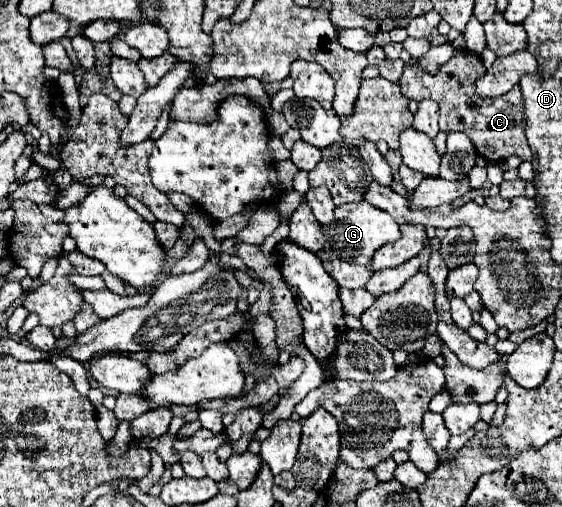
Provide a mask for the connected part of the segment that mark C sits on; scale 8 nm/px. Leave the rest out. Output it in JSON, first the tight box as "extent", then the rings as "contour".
{"extent":[400,49,532,163],"contour":[[[458,49],[454,57],[440,65],[436,73],[428,73],[422,67],[406,65],[400,79],[402,95],[406,99],[422,101],[432,99],[440,107],[440,131],[454,133],[462,131],[472,141],[476,153],[490,163],[502,163],[510,155],[518,155],[522,161],[532,161],[532,151],[524,137],[524,99],[520,87],[516,85],[508,95],[498,99],[482,99],[476,95],[476,79],[486,71],[478,55],[466,49]]]}

